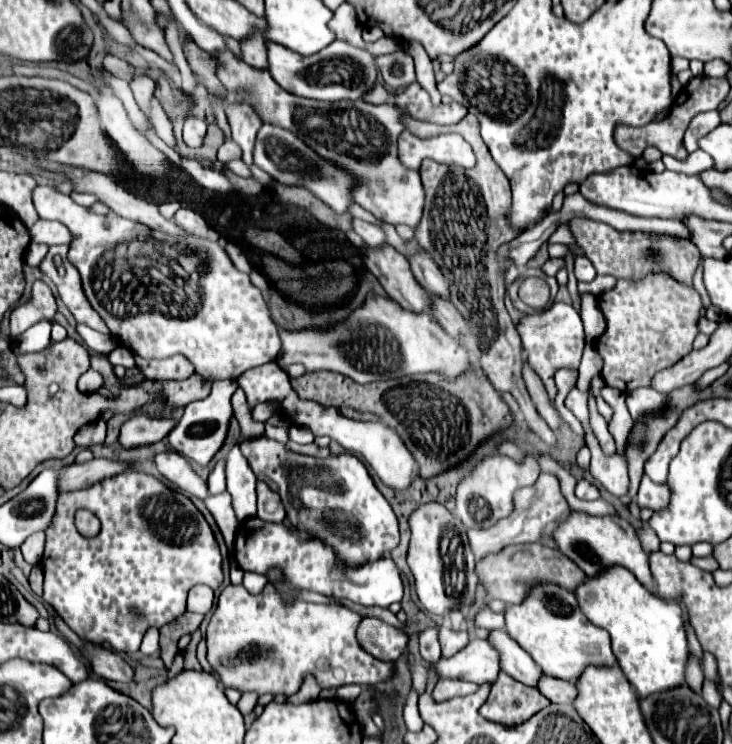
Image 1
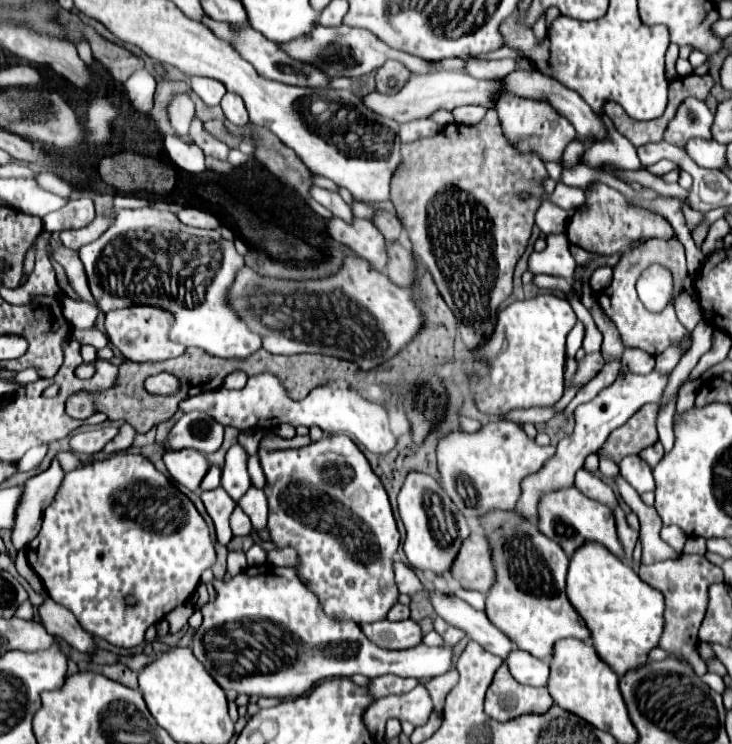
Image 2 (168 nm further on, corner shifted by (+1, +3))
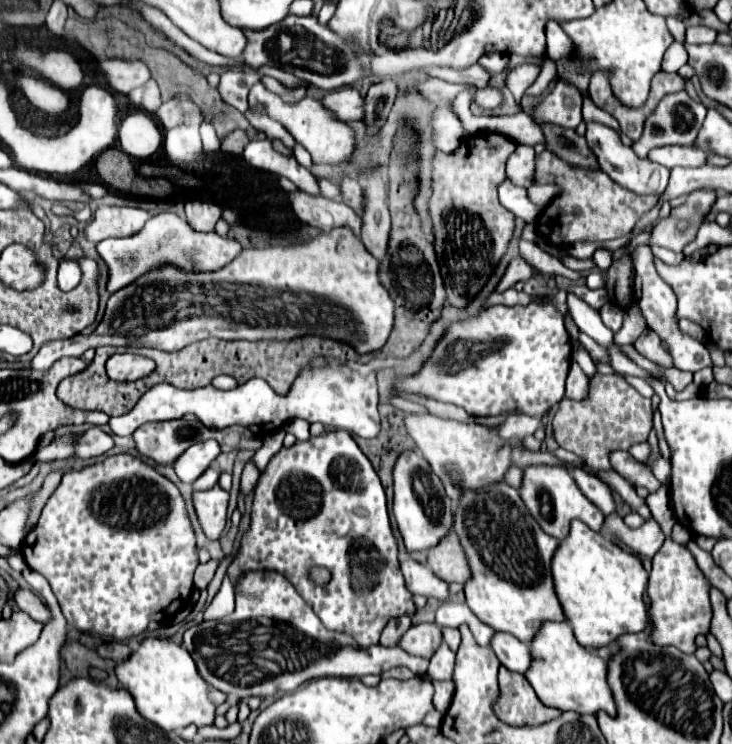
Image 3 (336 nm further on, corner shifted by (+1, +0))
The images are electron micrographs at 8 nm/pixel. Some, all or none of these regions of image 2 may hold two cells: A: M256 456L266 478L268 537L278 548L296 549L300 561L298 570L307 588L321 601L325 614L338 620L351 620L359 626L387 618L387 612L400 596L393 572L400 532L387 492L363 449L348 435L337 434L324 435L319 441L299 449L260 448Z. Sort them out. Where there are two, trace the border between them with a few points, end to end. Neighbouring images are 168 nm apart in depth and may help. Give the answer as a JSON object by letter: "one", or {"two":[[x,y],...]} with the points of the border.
{"A":"one"}

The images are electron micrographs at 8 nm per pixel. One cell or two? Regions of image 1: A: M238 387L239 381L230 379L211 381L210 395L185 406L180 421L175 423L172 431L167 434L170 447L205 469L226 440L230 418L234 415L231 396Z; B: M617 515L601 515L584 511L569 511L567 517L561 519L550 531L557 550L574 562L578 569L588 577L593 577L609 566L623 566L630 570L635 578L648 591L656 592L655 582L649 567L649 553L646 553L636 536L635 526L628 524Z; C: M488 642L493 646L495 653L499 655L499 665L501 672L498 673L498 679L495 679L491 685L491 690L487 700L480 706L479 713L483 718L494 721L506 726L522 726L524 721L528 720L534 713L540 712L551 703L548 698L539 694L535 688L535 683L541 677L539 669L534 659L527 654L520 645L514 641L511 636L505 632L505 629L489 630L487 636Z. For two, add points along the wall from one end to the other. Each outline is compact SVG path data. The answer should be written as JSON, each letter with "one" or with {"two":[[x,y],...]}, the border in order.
{"A":"one","B":"one","C":{"two":[[501,671],[505,671],[517,681],[534,687]]}}

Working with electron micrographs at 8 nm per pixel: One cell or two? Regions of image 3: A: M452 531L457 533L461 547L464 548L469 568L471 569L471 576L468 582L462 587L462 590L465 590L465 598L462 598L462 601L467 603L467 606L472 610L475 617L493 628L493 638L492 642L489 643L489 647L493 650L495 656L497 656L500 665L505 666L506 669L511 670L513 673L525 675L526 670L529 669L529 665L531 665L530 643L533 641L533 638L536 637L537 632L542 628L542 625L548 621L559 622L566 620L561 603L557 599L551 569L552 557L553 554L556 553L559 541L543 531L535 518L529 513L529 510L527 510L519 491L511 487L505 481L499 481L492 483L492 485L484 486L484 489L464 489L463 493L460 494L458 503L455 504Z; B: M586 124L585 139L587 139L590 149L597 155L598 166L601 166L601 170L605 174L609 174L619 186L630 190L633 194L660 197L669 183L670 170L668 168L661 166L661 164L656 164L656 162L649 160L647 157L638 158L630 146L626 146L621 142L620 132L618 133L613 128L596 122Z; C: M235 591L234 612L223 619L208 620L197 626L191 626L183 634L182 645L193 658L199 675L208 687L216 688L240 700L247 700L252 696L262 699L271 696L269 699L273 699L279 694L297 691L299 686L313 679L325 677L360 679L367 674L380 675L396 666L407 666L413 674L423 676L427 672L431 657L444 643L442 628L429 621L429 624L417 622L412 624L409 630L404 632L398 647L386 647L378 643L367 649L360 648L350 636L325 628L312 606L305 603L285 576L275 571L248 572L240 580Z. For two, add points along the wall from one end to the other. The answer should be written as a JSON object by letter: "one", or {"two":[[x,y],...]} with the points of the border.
{"A":{"two":[[494,631],[501,630],[512,633],[522,641],[529,643]]},"B":"one","C":{"two":[[398,647],[400,646],[408,653],[429,659]]}}

